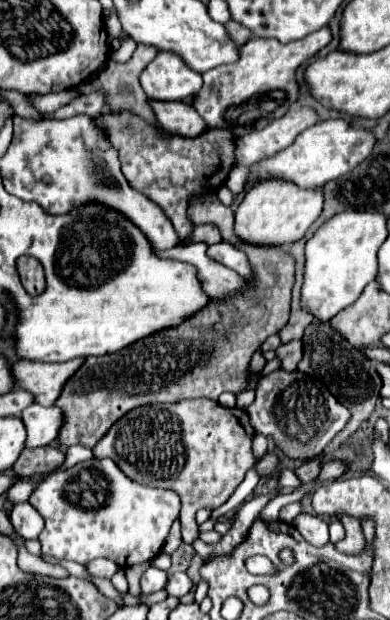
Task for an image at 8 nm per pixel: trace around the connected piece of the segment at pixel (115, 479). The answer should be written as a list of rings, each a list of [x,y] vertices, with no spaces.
[[[104,458],[104,460],[86,460],[76,464],[74,468],[66,472],[56,472],[48,476],[34,492],[32,496],[38,496],[36,508],[45,520],[45,526],[40,533],[38,540],[42,544],[42,552],[56,556],[60,560],[74,560],[78,564],[86,564],[88,560],[94,558],[108,558],[114,560],[120,568],[128,568],[140,562],[152,560],[168,532],[172,522],[178,518],[180,512],[180,498],[172,490],[162,490],[162,488],[150,488],[142,486],[138,482],[132,482],[118,470],[114,460]]]

